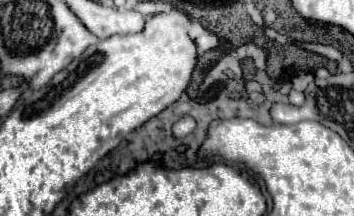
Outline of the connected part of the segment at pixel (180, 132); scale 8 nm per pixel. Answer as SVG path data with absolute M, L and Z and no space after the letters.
M183 116L173 124L173 136L175 138L185 138L195 130L195 120L191 116Z

